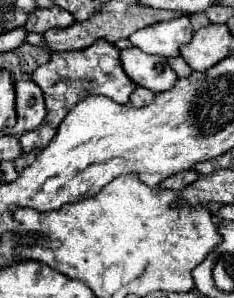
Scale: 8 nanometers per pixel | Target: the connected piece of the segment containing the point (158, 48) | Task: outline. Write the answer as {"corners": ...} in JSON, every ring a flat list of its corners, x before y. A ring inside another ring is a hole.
{"corners":[[181,16,141,28,133,32,129,40,135,48,141,48,147,54,171,58,171,56,179,56,179,48,191,42,191,36,193,36,193,28,189,18]]}

